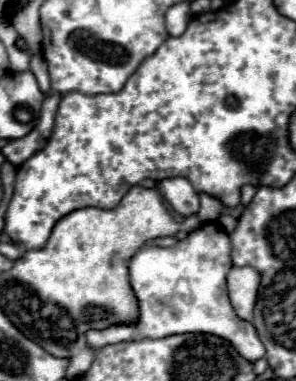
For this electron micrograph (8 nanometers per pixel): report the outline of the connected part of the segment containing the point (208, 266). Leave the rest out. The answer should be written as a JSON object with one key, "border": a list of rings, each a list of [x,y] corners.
{"border":[[[206,223],[174,247],[144,245],[130,259],[130,283],[140,303],[140,319],[136,325],[114,325],[102,331],[86,333],[88,345],[100,349],[102,345],[134,341],[134,339],[158,339],[176,333],[214,333],[230,341],[242,357],[258,361],[266,355],[264,345],[258,341],[252,323],[234,315],[226,293],[226,273],[232,269],[230,237],[220,223]]]}

